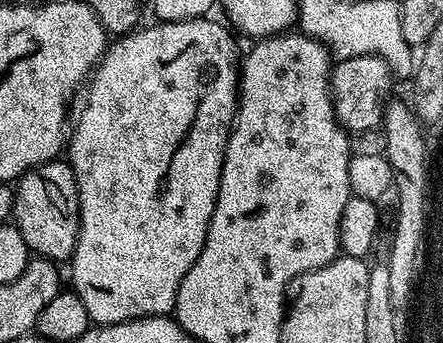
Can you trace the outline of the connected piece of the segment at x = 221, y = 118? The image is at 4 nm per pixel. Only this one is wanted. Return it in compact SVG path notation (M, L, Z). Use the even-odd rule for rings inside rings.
M213 17L189 18L179 22L155 21L154 26L143 25L137 30L115 37L107 45L106 53L92 71L95 90L86 98L86 107L74 126L74 135L68 138L68 161L76 176L78 189L78 239L74 256L68 263L74 277L73 293L84 304L91 323L111 326L117 322L130 322L134 318L166 316L174 309L178 285L200 256L202 245L212 220L214 205L218 199L222 161L230 139L230 128L238 112L238 80L240 77L240 50L234 43L235 35L229 25L213 22Z

